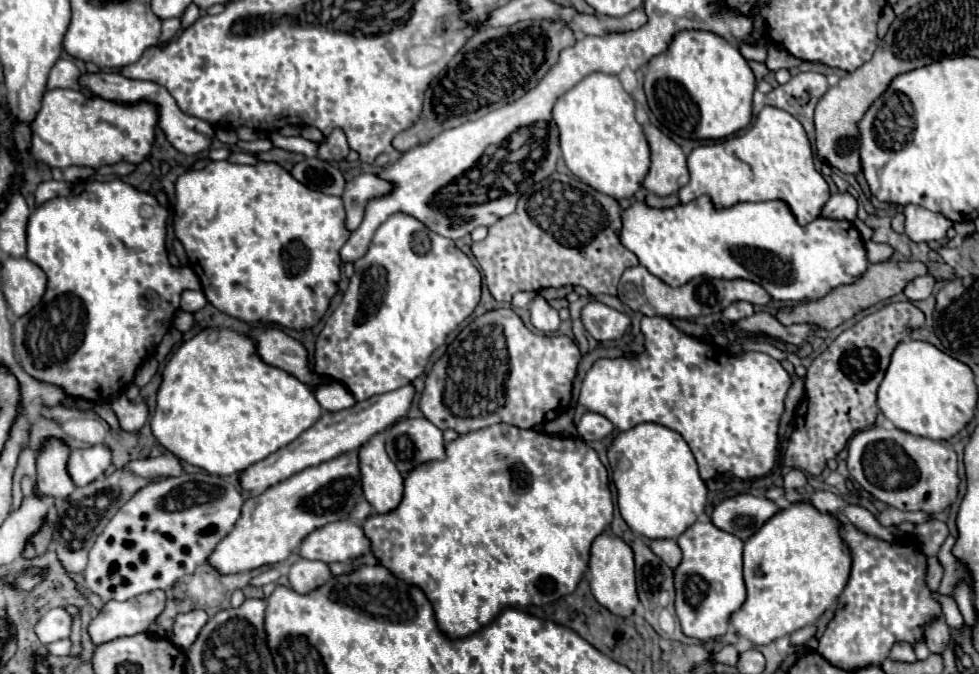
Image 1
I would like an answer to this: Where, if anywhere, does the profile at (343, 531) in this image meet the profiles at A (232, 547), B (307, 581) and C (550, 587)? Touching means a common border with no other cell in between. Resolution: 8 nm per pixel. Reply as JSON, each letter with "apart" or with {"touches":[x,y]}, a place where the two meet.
{"A":{"touches":[315,529]},"B":{"touches":[313,560]},"C":{"touches":[365,536]}}

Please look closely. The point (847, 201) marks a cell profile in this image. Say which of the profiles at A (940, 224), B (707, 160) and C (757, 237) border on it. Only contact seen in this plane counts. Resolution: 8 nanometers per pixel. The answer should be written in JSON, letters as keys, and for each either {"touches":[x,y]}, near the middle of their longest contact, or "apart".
{"A":"apart","B":{"touches":[824,204]},"C":{"touches":[836,219]}}

